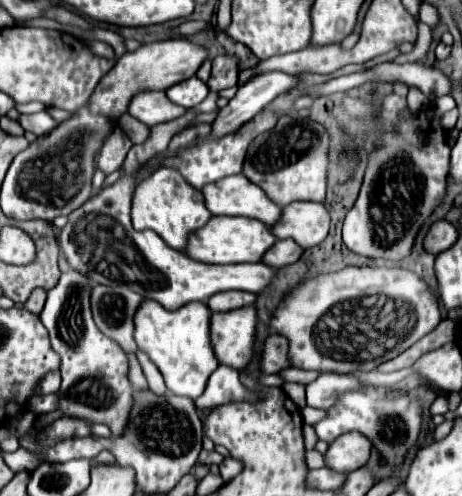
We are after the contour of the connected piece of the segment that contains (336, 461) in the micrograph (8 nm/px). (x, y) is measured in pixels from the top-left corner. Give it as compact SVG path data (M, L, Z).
M346 432L338 436L324 454L326 466L336 472L354 472L368 462L370 450L370 440L366 440L360 432Z

